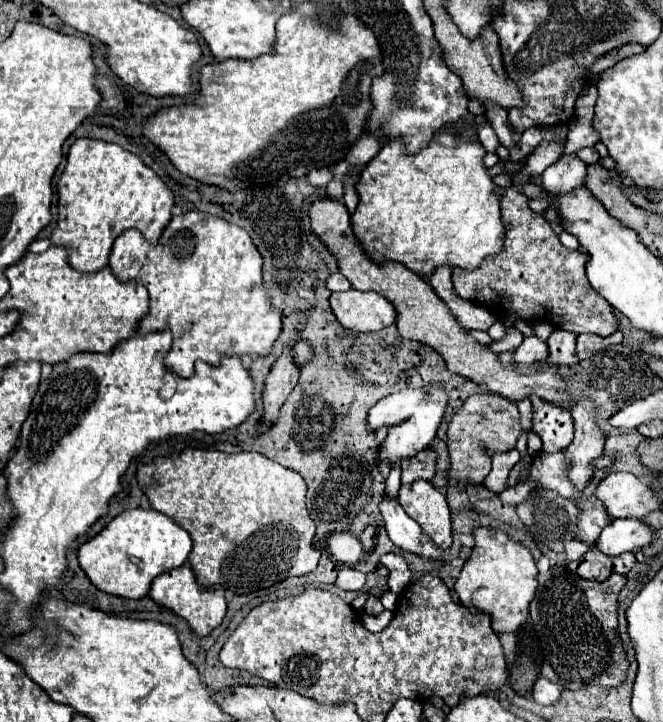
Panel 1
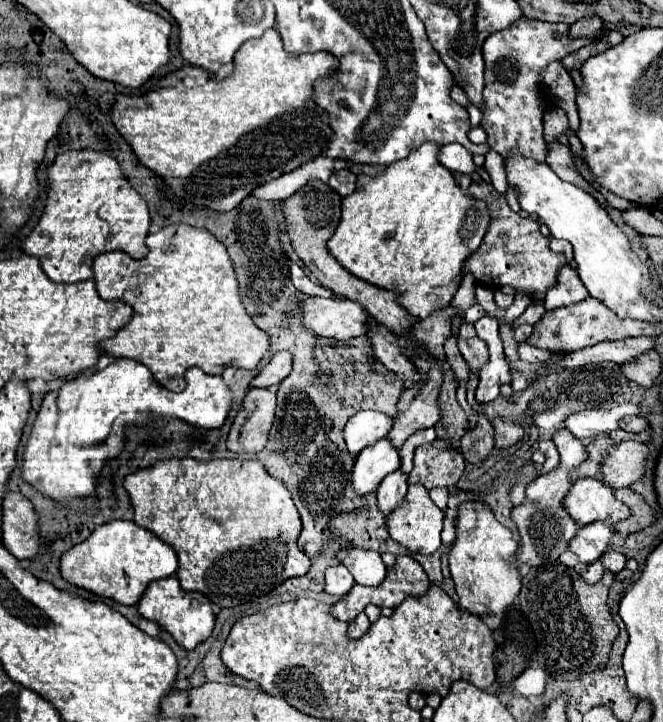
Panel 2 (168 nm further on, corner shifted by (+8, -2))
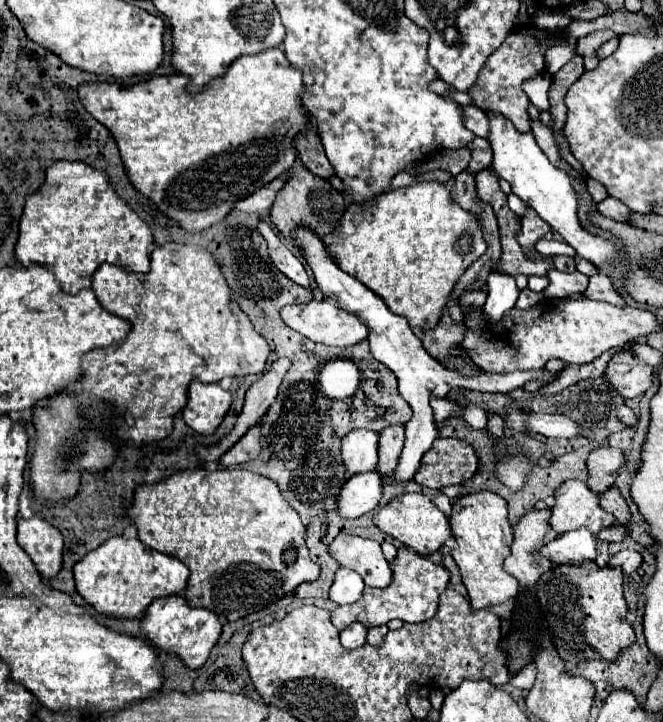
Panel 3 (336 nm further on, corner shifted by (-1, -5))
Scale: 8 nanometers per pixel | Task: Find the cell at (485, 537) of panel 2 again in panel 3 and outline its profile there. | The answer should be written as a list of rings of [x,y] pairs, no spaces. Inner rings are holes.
[[[487,490],[461,496],[453,504],[449,522],[457,540],[457,548],[451,554],[461,570],[471,608],[483,610],[515,598],[519,592],[519,582],[503,570],[503,560],[509,556],[513,544],[513,528],[507,522],[507,502]]]

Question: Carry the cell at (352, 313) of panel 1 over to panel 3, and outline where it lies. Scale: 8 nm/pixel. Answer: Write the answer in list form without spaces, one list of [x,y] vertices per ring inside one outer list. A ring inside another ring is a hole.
[[[311,300],[309,304],[293,304],[293,306],[285,306],[281,310],[281,316],[285,320],[287,326],[291,326],[293,330],[297,330],[299,334],[303,334],[305,338],[313,340],[313,342],[321,342],[327,346],[353,346],[361,340],[367,338],[367,328],[359,322],[359,318],[355,318],[353,314],[341,310],[339,306],[333,306],[329,302],[317,302]]]

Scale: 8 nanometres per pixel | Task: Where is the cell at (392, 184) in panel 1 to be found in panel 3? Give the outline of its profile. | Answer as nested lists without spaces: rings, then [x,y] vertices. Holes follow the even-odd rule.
[[[417,180],[411,186],[383,192],[369,202],[351,204],[341,218],[339,232],[335,232],[335,236],[325,236],[325,242],[347,274],[381,296],[395,314],[403,314],[411,326],[421,330],[429,330],[439,322],[439,314],[455,282],[487,248],[481,220],[473,212],[455,206],[449,190],[439,180]]]

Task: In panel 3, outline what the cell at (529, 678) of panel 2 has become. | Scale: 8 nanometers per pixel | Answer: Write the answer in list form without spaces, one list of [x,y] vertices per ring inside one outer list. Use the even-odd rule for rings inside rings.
[[[533,664],[533,666],[523,668],[519,674],[511,676],[509,682],[511,682],[513,686],[521,688],[521,690],[531,690],[531,688],[533,688],[533,682],[535,682],[535,676],[537,676],[537,668],[535,668],[535,664]]]

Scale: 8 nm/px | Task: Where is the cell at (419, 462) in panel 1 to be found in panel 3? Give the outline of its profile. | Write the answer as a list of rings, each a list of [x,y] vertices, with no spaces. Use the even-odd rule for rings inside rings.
[[[437,438],[435,446],[423,456],[415,482],[441,490],[451,484],[463,484],[479,468],[477,454],[469,442],[459,438]]]

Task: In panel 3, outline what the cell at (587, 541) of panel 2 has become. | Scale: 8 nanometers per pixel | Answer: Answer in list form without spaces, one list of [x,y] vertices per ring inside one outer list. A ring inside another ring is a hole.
[[[579,528],[573,532],[561,534],[561,538],[551,540],[543,546],[541,554],[557,564],[571,564],[579,566],[583,560],[597,558],[597,536],[591,534],[587,528]]]

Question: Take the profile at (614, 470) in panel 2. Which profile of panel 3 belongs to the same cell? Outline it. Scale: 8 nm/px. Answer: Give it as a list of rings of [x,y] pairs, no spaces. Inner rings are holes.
[[[611,446],[595,448],[593,454],[587,460],[587,468],[589,468],[589,480],[587,480],[587,484],[597,494],[603,494],[605,490],[609,490],[615,484],[617,472],[625,464],[627,464],[627,456],[625,456],[623,450],[611,448]]]

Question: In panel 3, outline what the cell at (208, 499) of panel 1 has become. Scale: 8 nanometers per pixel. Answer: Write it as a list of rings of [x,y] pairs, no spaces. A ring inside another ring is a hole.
[[[243,468],[179,470],[157,484],[141,484],[135,490],[129,516],[137,524],[143,544],[175,556],[189,568],[191,576],[185,588],[187,602],[197,608],[209,608],[227,620],[239,620],[263,610],[299,584],[319,578],[319,566],[309,558],[305,546],[307,528],[299,514],[283,500],[273,480]]]

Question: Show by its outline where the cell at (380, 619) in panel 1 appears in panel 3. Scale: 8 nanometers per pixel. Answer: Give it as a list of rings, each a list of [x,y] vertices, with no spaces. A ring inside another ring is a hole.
[[[353,622],[341,632],[341,644],[345,648],[359,648],[365,644],[365,636],[367,636],[367,628],[359,622]]]

